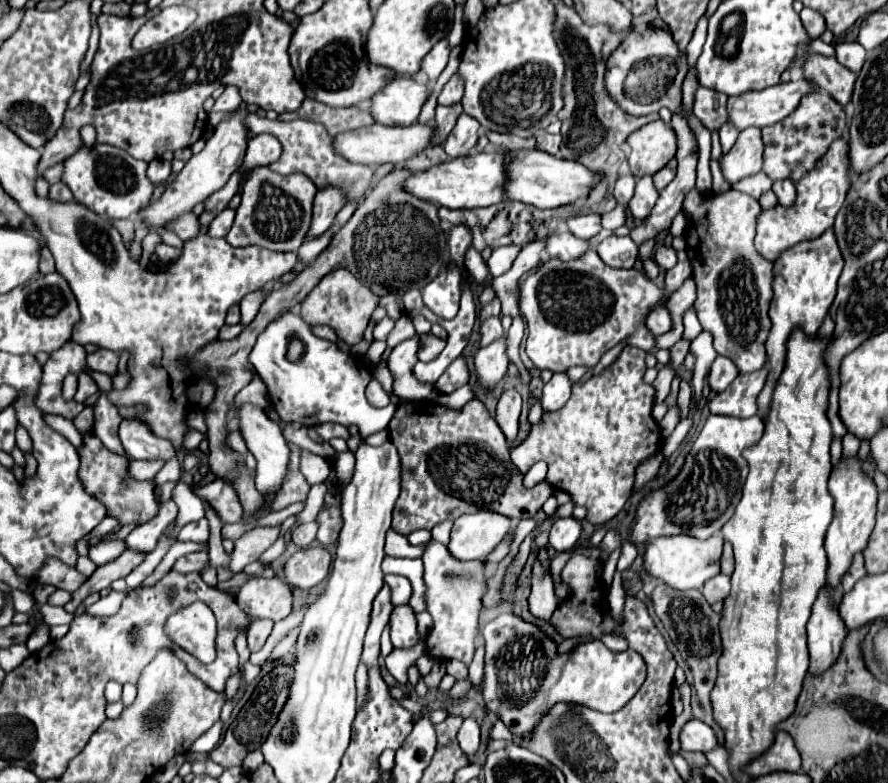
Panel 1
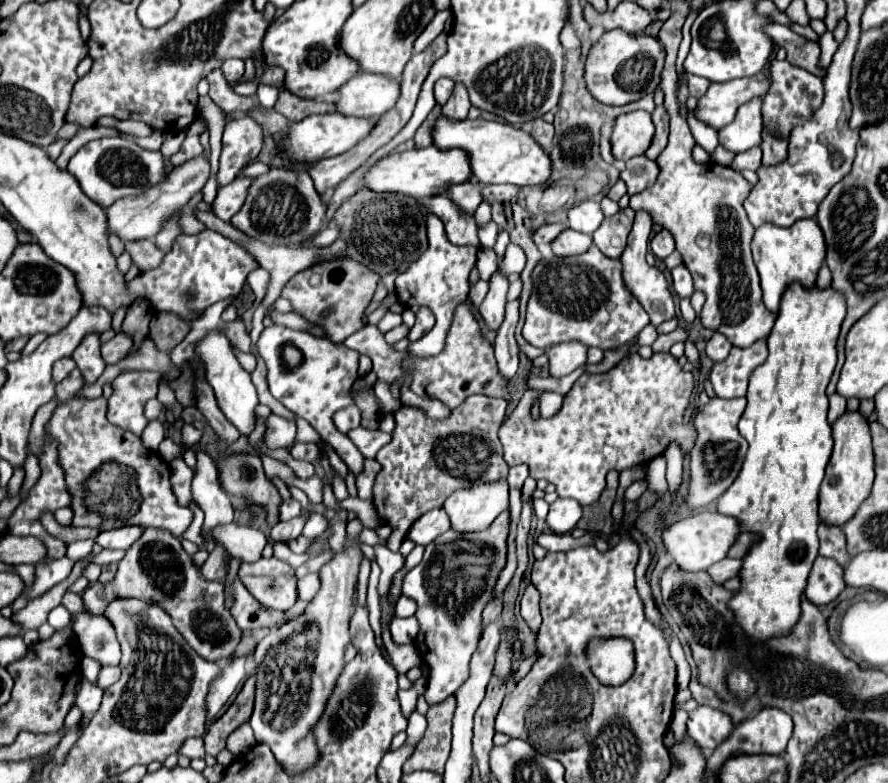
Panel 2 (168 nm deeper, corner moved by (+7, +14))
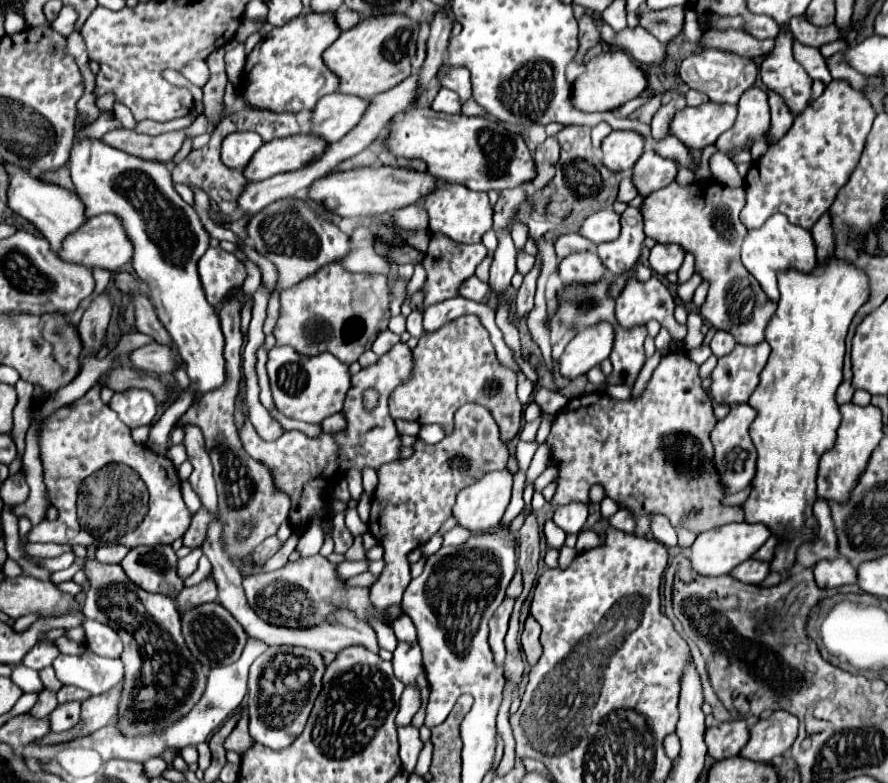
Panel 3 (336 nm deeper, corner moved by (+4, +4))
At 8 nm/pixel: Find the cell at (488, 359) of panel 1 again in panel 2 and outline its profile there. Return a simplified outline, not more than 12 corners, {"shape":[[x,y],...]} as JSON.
{"shape":[[501,268],[489,278],[479,306],[487,328],[499,328],[505,316],[509,280]]}

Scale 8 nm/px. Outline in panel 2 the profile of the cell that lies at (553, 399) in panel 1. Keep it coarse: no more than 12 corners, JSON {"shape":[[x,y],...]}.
{"shape":[[579,340],[555,344],[547,356],[551,376],[565,376],[587,364]]}

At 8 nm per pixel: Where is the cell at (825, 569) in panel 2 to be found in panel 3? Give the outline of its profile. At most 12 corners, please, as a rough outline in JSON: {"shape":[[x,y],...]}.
{"shape":[[840,556],[814,566],[818,588],[856,582],[856,570]]}

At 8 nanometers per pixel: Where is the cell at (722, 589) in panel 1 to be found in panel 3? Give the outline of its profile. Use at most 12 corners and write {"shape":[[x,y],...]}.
{"shape":[[746,560],[730,574],[744,584],[760,584],[768,562]]}

